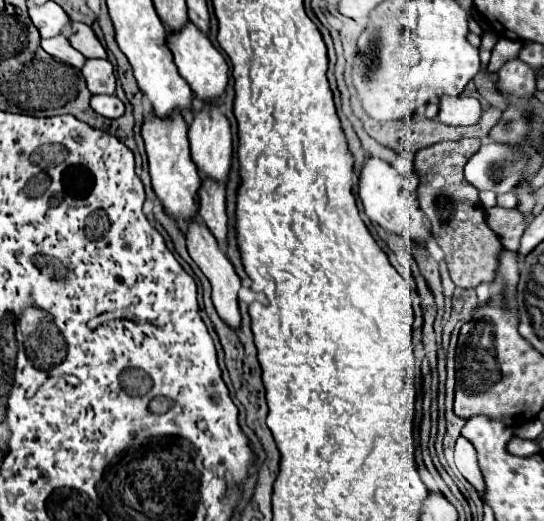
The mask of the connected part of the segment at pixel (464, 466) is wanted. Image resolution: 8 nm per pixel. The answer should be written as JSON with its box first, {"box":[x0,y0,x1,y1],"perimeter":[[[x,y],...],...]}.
{"box":[455,437,487,496],"perimeter":[[[465,437],[457,439],[457,445],[455,445],[455,463],[457,463],[459,471],[463,473],[463,477],[467,477],[467,481],[482,496],[487,487],[483,483],[483,473],[481,473],[479,463],[477,463],[477,451],[475,451],[475,447]]]}

